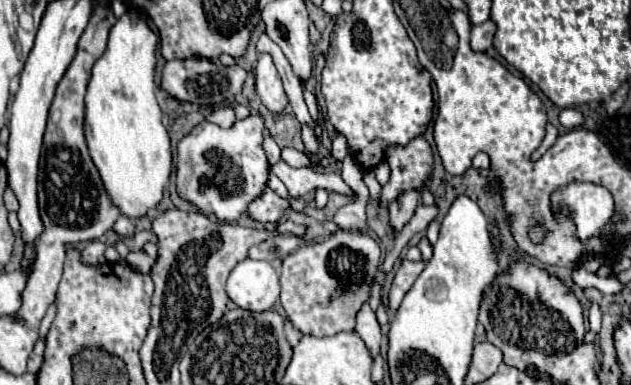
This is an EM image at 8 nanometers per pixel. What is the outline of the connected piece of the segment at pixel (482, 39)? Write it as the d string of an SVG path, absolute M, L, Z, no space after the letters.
M489 18L481 24L475 24L471 28L471 48L477 52L485 52L491 44L493 44L493 36L495 36L495 22Z

